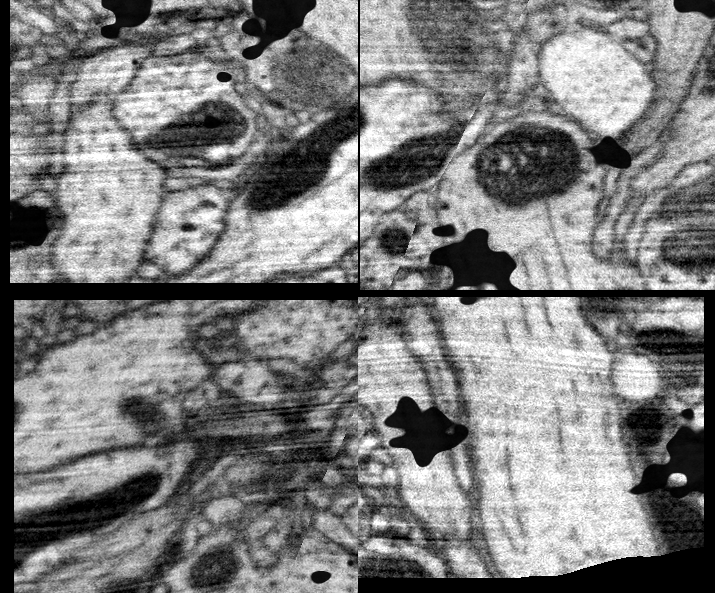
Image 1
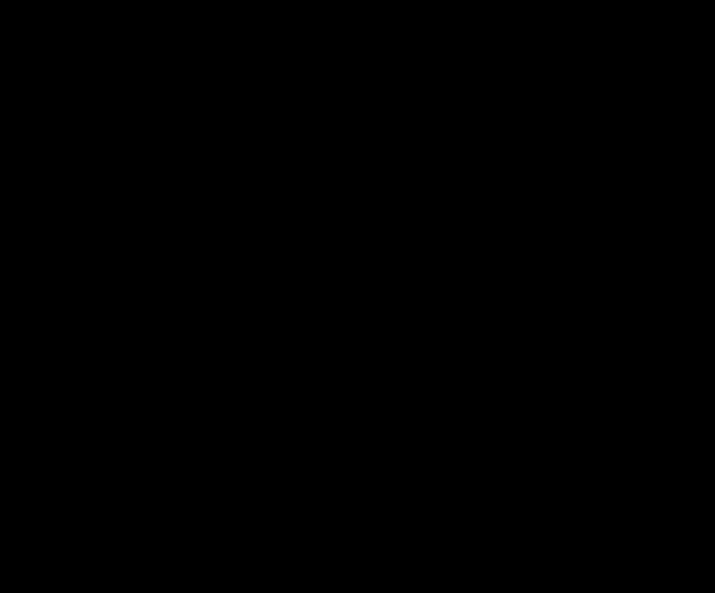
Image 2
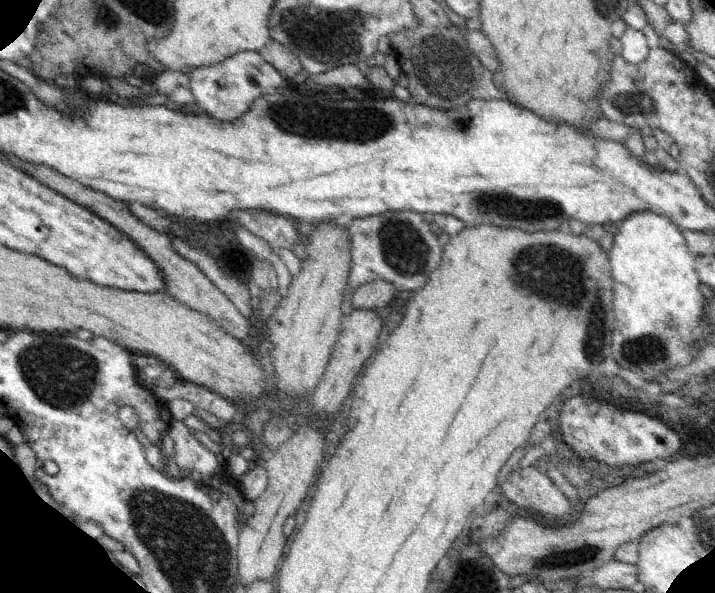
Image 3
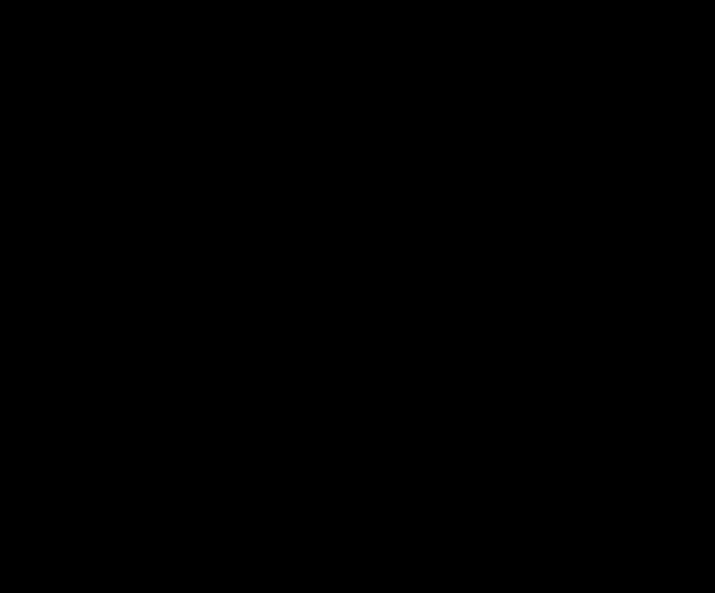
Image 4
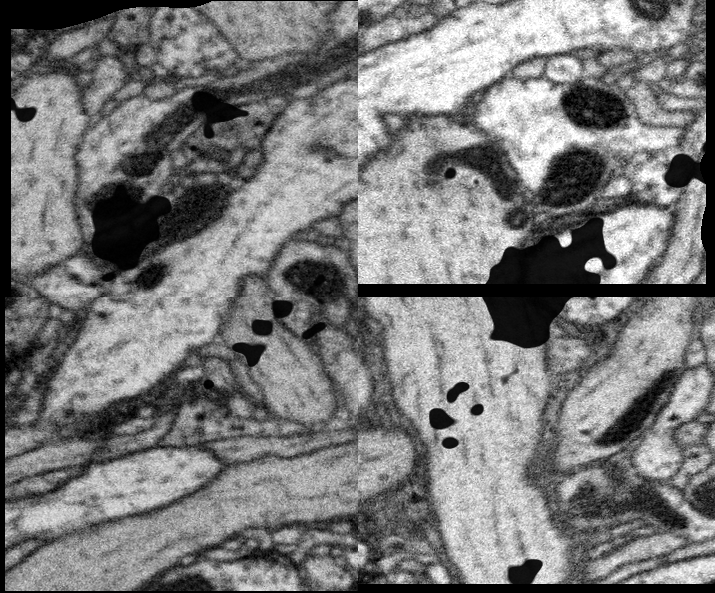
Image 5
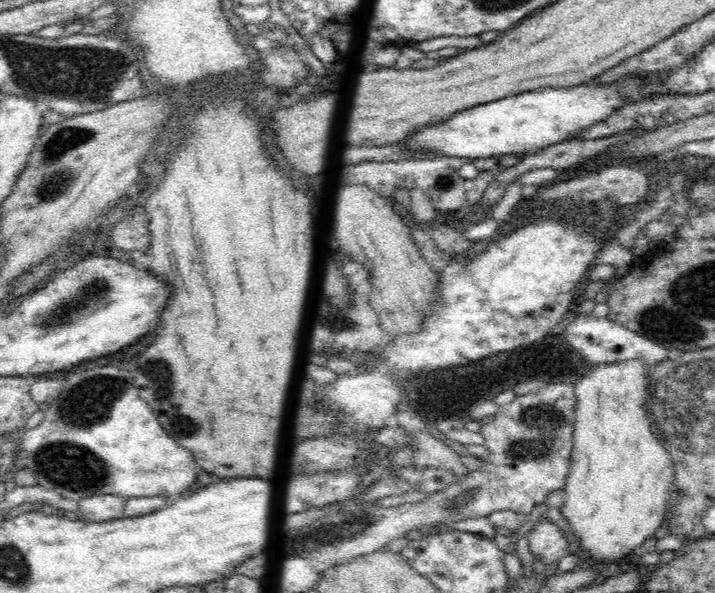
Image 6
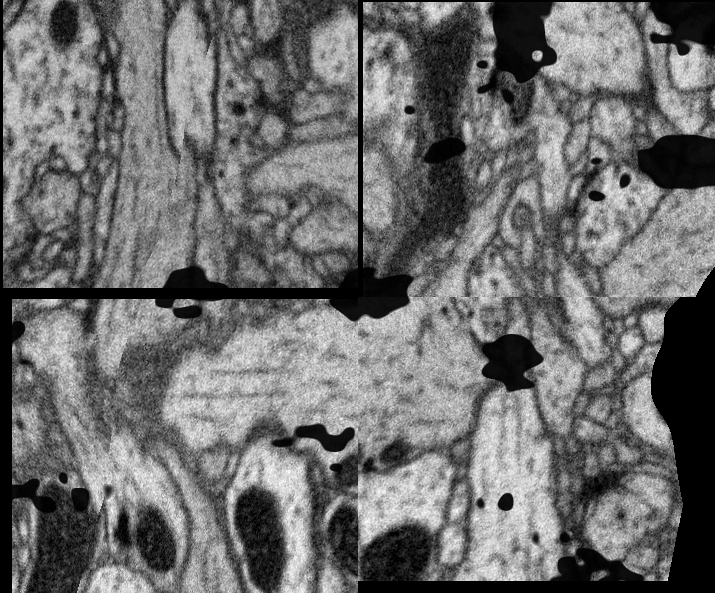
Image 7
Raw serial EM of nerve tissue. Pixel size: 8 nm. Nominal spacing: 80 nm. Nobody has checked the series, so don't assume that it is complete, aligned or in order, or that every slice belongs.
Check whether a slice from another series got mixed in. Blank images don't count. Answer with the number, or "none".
none

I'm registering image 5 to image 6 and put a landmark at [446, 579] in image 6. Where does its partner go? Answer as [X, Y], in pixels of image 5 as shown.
[207, 28]

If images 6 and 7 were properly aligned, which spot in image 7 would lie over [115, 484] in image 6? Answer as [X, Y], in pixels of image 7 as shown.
[429, 526]

